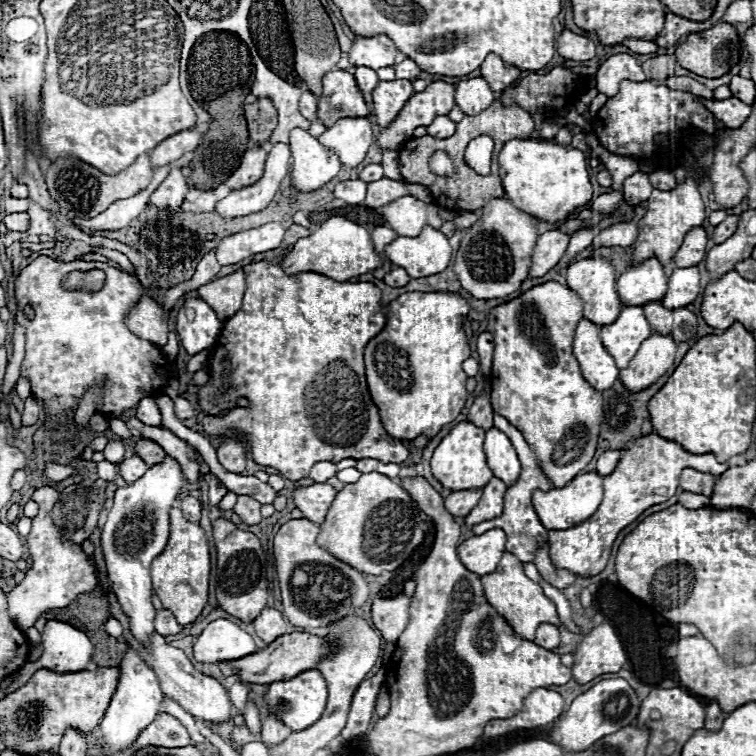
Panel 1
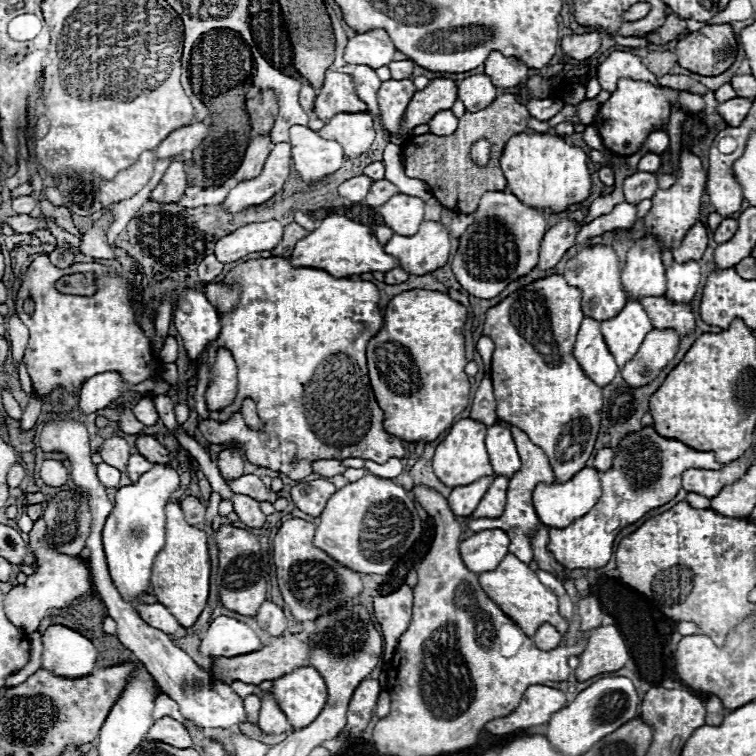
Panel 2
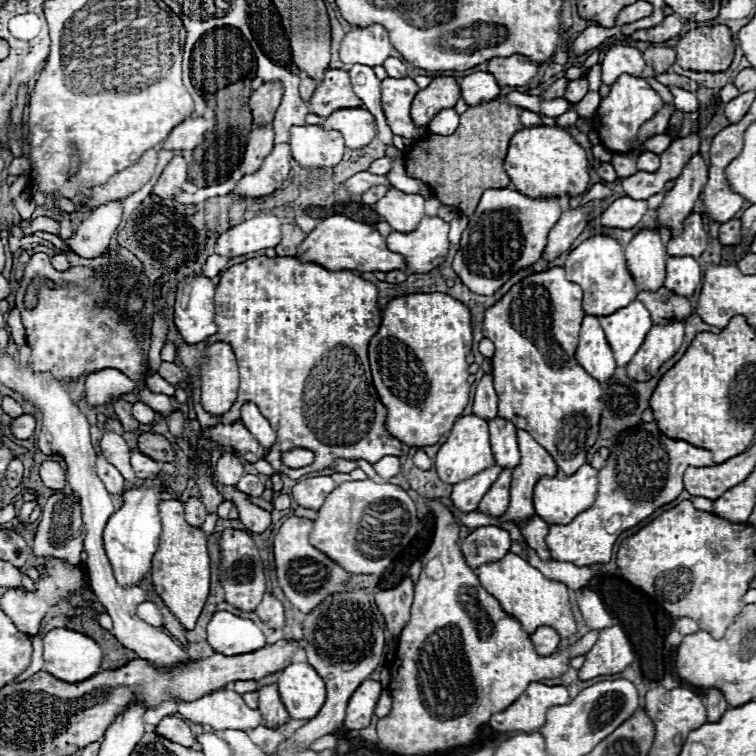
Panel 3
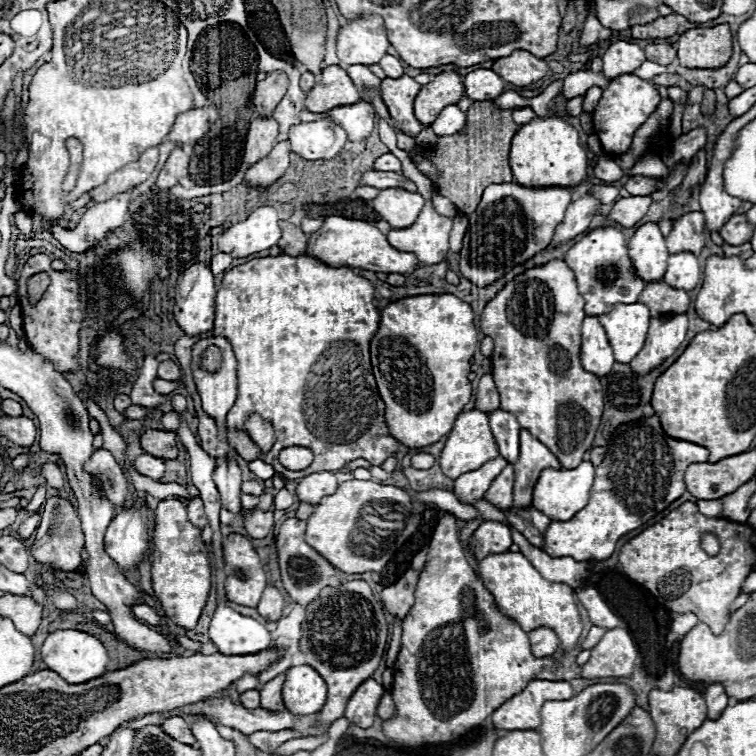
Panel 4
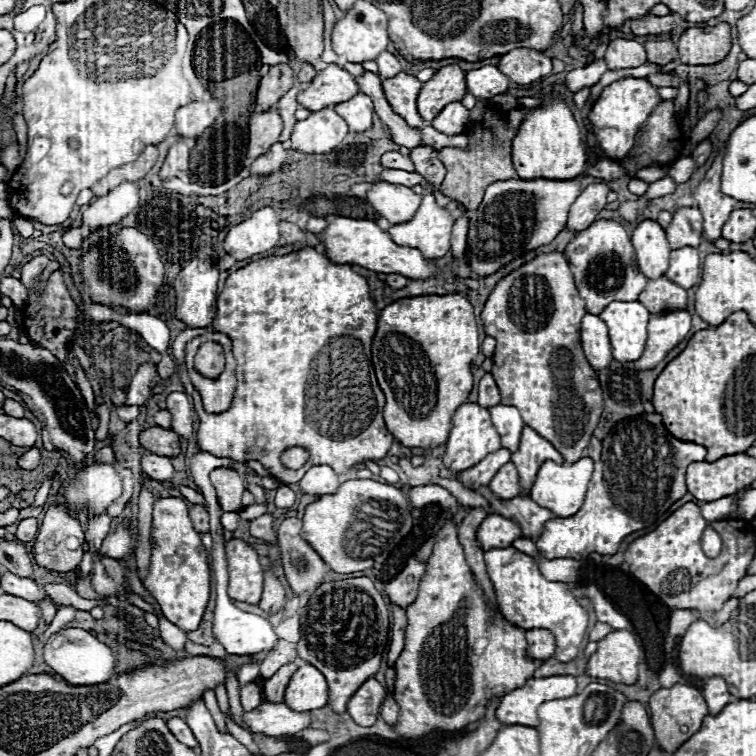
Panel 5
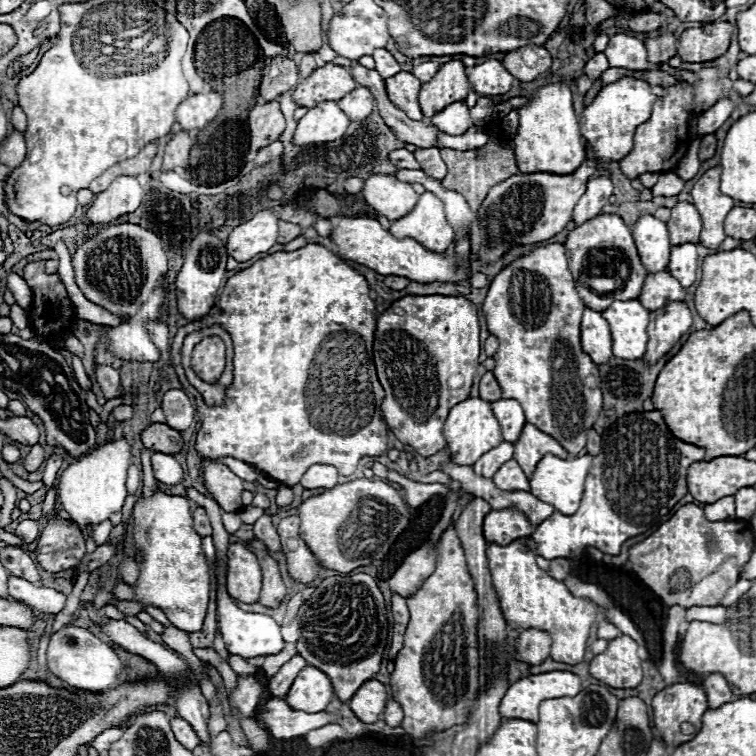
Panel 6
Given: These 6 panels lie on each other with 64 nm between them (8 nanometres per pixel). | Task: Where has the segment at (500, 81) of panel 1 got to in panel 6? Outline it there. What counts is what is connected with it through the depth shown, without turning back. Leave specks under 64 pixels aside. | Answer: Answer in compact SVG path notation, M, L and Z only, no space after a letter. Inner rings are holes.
M522 46L506 54L504 66L514 78L532 82L536 76L550 70L552 56L544 46Z

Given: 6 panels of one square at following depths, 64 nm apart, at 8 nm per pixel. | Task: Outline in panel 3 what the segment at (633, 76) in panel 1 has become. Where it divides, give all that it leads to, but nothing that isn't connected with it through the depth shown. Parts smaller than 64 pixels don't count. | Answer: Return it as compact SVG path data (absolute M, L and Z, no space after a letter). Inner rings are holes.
M616 44L606 52L602 60L602 82L614 84L620 74L640 76L644 66L645 61L638 48L628 44ZM654 77L647 78L646 81L660 94L665 103L673 104L673 96L667 86L660 84Z

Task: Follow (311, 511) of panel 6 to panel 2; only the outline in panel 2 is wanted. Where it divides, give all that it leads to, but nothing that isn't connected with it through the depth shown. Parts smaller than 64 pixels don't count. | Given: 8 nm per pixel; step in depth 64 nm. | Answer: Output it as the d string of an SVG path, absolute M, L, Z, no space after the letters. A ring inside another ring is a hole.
M368 474L368 476L360 478L358 482L348 482L346 486L342 486L340 490L336 490L330 496L324 512L320 514L318 528L316 528L316 534L314 534L314 540L312 540L314 546L318 546L326 554L330 554L336 562L340 562L342 566L346 566L346 568L350 568L358 574L386 574L386 572L390 572L394 564L370 562L360 552L360 534L362 534L364 516L366 516L368 508L374 506L376 502L390 500L390 498L398 498L404 504L412 504L412 500L408 498L408 492L402 486L394 484L392 480Z

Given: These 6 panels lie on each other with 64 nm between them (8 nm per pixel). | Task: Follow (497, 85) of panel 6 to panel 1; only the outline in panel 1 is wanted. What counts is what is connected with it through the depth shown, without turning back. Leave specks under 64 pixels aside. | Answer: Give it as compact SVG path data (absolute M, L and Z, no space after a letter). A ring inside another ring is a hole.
M470 78L458 82L454 100L464 114L480 114L494 102L494 92L484 78Z

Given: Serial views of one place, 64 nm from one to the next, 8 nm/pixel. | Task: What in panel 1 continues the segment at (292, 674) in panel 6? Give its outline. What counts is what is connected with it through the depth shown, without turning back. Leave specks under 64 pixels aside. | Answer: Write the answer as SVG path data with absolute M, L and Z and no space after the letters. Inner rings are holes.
M266 712L266 716L262 718L262 740L270 748L280 744L282 740L286 740L290 736L290 732L292 730L274 712Z

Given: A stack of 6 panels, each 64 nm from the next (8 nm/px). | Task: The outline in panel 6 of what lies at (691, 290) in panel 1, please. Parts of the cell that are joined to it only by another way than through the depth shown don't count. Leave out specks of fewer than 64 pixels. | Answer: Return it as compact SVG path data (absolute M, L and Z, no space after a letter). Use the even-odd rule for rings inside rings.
M696 244L672 246L672 256L670 256L668 272L684 288L692 286L696 282L696 272L698 272L698 252L696 252Z

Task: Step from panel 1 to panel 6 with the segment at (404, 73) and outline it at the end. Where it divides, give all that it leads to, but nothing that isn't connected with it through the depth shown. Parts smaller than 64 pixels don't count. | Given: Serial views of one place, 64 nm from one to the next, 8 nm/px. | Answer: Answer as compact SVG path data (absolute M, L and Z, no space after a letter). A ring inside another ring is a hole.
M374 50L374 60L376 60L376 70L380 72L382 78L390 78L396 72L400 72L400 64L392 58L392 54L388 50Z

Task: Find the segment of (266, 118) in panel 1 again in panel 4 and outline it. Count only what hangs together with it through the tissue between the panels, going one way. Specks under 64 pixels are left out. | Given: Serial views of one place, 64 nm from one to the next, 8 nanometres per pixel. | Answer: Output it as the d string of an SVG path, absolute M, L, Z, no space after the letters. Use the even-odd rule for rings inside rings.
M270 72L264 80L260 80L256 84L254 96L252 96L252 104L256 108L256 116L270 116L274 112L274 108L278 106L278 102L284 98L286 94L286 86L288 86L288 78L286 72Z

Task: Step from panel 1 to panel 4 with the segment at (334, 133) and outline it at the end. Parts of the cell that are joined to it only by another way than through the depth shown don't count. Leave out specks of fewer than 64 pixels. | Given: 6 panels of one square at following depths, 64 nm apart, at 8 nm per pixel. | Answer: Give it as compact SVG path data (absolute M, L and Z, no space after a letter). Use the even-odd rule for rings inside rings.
M360 98L356 104L338 106L338 108L330 110L330 116L334 118L336 124L340 124L346 130L348 140L362 140L362 138L370 136L370 132L374 128L376 112L370 102Z

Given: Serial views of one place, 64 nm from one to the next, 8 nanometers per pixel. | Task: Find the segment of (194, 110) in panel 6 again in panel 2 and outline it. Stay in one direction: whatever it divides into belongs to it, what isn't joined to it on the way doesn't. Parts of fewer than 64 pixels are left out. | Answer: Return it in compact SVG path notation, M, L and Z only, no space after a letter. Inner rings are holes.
M192 122L188 126L182 126L174 130L158 148L156 156L158 158L168 158L168 156L178 156L184 150L194 150L202 144L206 134L210 132L210 124L204 122Z

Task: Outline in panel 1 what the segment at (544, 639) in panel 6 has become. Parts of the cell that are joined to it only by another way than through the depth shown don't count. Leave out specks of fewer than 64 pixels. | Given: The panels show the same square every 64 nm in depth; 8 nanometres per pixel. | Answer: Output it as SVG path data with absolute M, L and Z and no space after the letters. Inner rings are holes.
M540 624L540 628L536 630L534 642L546 650L554 650L560 644L560 630L552 624Z

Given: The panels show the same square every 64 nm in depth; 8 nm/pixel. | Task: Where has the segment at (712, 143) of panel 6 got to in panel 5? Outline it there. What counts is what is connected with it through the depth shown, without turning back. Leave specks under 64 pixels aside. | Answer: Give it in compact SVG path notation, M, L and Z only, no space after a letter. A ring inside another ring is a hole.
M706 138L706 140L702 140L702 142L696 146L696 150L694 150L696 166L702 166L702 164L710 158L710 154L712 154L712 142L710 142L710 138Z

